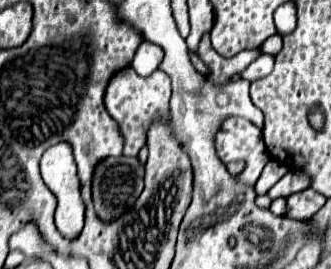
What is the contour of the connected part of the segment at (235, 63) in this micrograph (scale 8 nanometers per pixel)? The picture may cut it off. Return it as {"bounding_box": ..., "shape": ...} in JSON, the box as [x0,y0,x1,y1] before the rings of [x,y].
{"bounding_box":[198,35,260,83],"shape":[[[208,35],[200,41],[200,51],[198,51],[198,53],[200,53],[200,59],[210,67],[208,79],[212,79],[212,81],[216,81],[216,83],[228,81],[232,75],[236,75],[236,73],[240,73],[242,69],[246,69],[246,67],[260,55],[260,51],[254,49],[254,51],[242,51],[242,53],[238,53],[238,55],[232,57],[232,59],[224,59],[222,55],[218,55],[218,53],[212,49]]]}

